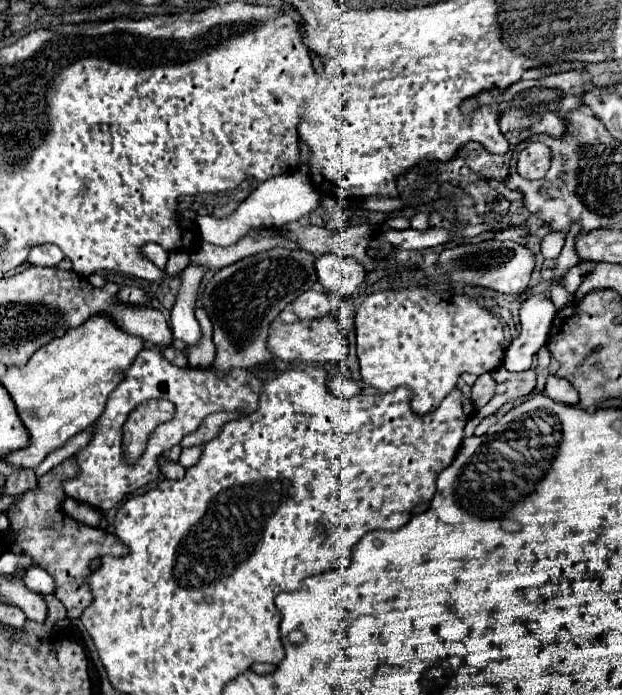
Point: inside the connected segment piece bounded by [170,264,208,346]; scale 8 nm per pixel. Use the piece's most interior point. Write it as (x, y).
(185, 326)

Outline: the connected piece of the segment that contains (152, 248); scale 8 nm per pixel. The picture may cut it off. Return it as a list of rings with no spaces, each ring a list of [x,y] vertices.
[[[146,244],[142,248],[142,252],[146,254],[146,258],[150,258],[158,268],[164,268],[166,262],[168,262],[168,252],[162,250],[158,244]]]

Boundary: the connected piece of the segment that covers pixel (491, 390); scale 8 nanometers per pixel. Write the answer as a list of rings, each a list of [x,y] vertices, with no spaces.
[[[486,372],[482,376],[478,376],[478,380],[472,386],[472,400],[476,406],[484,406],[492,400],[492,396],[496,394],[496,382],[492,380],[492,376]]]

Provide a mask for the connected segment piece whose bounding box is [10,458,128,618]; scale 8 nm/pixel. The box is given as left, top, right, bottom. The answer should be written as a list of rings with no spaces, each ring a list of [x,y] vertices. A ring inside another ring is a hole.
[[[72,458],[64,460],[64,464],[52,468],[38,480],[38,488],[16,496],[18,502],[10,508],[10,528],[16,532],[16,542],[22,546],[22,552],[32,556],[34,562],[48,570],[56,580],[56,598],[66,606],[68,618],[80,618],[84,608],[92,604],[92,590],[86,580],[91,573],[90,562],[100,556],[126,556],[128,548],[120,544],[116,536],[110,536],[104,530],[84,526],[74,518],[66,516],[58,506],[66,498],[62,490],[62,482],[66,478],[76,476],[76,462]]]

